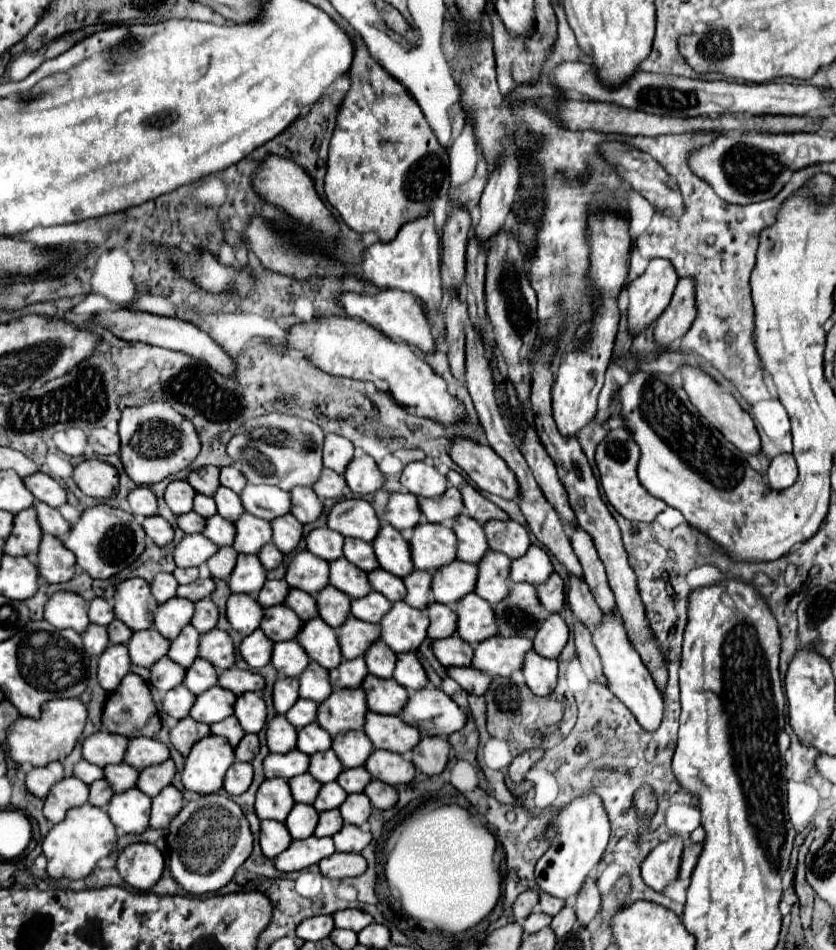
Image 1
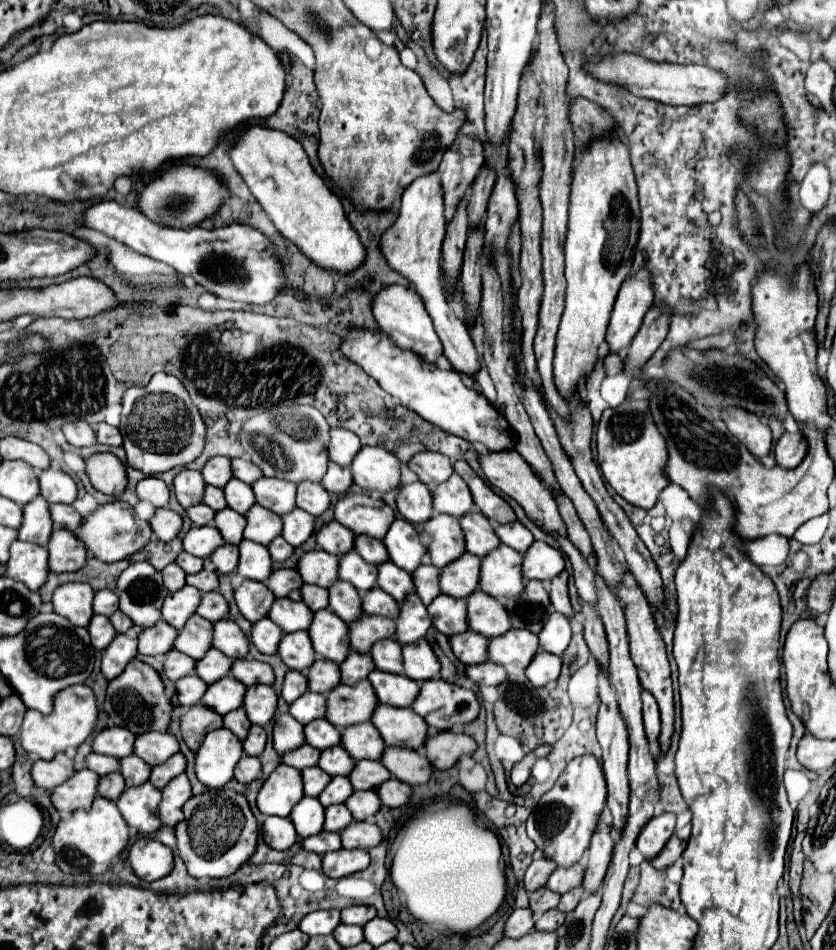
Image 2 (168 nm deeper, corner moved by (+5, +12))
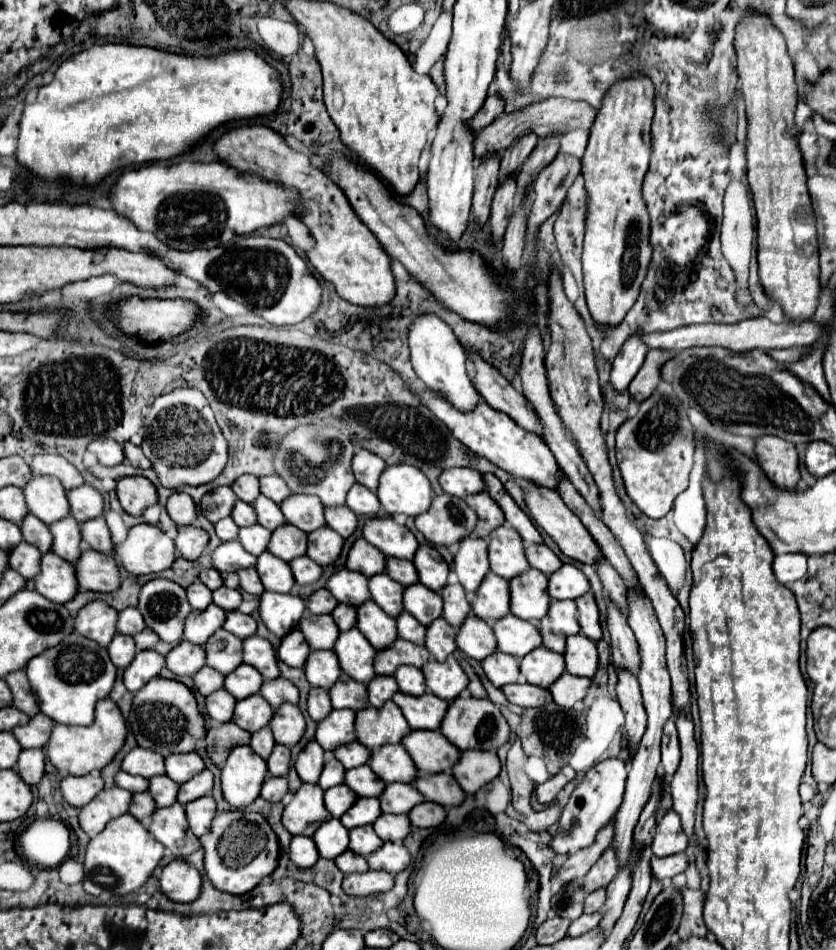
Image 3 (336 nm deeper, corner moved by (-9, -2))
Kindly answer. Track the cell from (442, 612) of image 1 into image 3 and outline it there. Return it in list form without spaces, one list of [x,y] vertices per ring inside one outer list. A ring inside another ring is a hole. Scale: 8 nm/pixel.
[[[467,616],[463,620],[463,624],[457,630],[455,642],[459,650],[463,650],[467,656],[473,656],[475,660],[487,658],[497,648],[491,626],[477,616]]]

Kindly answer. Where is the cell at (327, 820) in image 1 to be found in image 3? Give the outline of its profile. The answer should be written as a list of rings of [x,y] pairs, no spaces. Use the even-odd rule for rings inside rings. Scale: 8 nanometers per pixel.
[[[357,826],[349,832],[349,850],[361,854],[361,856],[367,856],[371,854],[373,850],[377,850],[383,840],[371,830],[371,826]]]

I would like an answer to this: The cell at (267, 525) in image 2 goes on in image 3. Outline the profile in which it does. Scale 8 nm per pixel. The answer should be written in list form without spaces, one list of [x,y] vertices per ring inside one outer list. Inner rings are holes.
[[[283,524],[273,530],[267,550],[285,562],[303,556],[307,550],[307,534],[293,524]]]

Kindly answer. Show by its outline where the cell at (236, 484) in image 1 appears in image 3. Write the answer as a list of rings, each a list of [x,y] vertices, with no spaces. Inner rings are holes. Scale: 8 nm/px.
[[[261,476],[259,478],[259,488],[261,488],[261,494],[263,496],[271,498],[277,504],[291,494],[289,488],[287,488],[287,484],[279,476]]]

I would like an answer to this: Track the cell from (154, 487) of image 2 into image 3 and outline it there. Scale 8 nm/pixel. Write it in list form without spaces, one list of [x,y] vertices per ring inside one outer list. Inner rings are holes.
[[[173,492],[169,498],[167,498],[167,514],[171,516],[171,520],[177,524],[177,526],[183,526],[183,524],[191,524],[195,520],[195,514],[197,514],[197,506],[195,502],[191,500],[189,494],[185,492]]]

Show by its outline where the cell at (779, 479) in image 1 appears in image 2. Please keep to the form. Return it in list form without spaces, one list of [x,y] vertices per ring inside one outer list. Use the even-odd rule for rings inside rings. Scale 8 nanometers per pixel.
[[[785,432],[775,444],[775,460],[783,468],[795,468],[807,454],[807,440],[801,434]]]

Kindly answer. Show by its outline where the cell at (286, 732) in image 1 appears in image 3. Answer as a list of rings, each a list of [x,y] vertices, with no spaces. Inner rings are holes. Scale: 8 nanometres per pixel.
[[[309,740],[307,746],[297,754],[295,770],[303,782],[317,784],[319,770],[323,770],[323,762],[325,762],[323,756],[325,756],[325,750],[315,740]]]

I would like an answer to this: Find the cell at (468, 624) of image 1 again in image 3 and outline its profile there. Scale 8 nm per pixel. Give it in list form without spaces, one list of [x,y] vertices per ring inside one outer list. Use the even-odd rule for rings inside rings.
[[[513,614],[499,618],[493,624],[493,632],[497,638],[497,650],[511,656],[523,658],[527,652],[541,646],[541,638],[535,626],[527,620],[515,618]]]

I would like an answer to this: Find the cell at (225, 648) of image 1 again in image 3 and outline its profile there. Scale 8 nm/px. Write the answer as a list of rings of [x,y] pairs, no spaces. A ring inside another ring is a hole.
[[[249,636],[243,640],[243,662],[257,668],[265,680],[279,676],[275,650],[273,650],[271,642],[265,638]]]

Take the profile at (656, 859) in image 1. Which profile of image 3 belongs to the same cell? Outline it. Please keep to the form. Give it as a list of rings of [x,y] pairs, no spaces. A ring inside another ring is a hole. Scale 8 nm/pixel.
[[[669,810],[657,824],[657,834],[651,842],[651,852],[659,858],[665,858],[665,856],[683,852],[687,844],[689,844],[689,838],[681,828],[679,816],[673,810]]]

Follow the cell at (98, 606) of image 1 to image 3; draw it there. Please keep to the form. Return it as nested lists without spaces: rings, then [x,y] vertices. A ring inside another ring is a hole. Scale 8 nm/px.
[[[125,608],[119,612],[119,618],[117,618],[117,632],[119,634],[131,634],[133,636],[143,628],[145,628],[145,622],[143,622],[137,608]]]

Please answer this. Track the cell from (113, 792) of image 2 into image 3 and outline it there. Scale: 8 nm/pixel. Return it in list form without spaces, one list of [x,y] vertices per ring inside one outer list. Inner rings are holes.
[[[147,792],[133,794],[131,804],[129,804],[129,812],[131,812],[131,816],[135,816],[139,822],[147,820],[155,808],[157,808],[157,806],[155,806],[151,794],[147,794]]]

